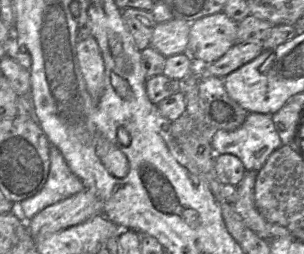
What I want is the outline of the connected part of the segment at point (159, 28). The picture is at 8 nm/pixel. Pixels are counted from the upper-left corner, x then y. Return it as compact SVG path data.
M173 18L157 23L151 38L151 47L166 58L172 55L188 53L191 23Z

